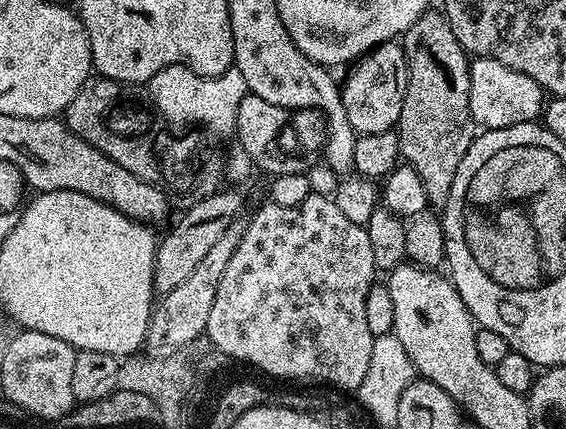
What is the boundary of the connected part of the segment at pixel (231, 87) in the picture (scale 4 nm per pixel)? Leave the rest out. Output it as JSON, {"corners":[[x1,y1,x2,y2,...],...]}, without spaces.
{"corners":[[182,65,161,68,149,80,151,99,155,102,154,110,166,119,168,124,198,125,208,132,216,131,216,133,211,132,216,136,230,136,235,130,237,109,241,105,243,96,248,94,245,77,241,77,241,73,233,65,224,75,212,75,206,83,203,83,205,78,207,76,198,75,196,71,190,71,188,67]]}

